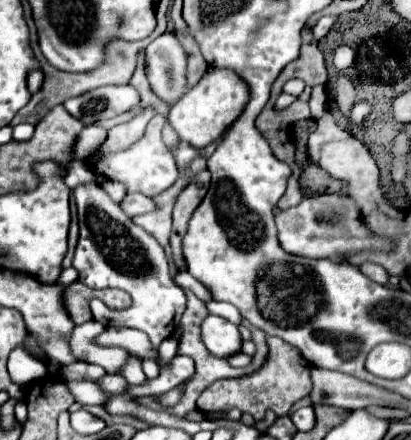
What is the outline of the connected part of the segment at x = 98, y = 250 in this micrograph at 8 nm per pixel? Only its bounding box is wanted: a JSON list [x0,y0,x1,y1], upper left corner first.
[72,186,186,348]

